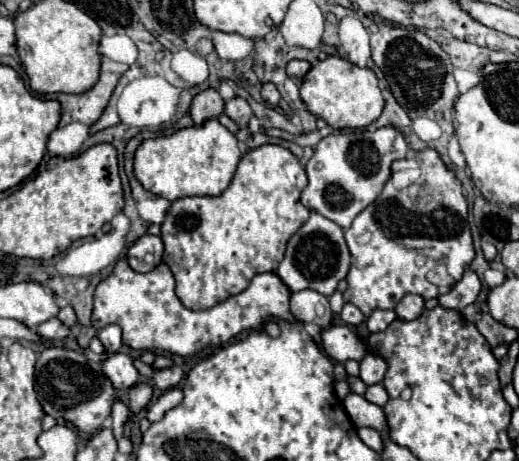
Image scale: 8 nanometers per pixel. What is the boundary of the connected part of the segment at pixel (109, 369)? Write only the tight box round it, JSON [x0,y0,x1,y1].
[102,353,138,389]

